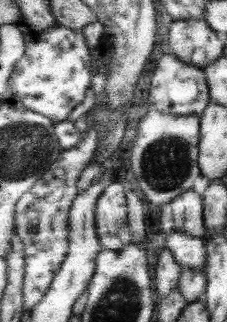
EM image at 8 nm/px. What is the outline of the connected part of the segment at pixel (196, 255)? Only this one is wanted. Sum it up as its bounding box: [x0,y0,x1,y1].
[165,229,208,270]

